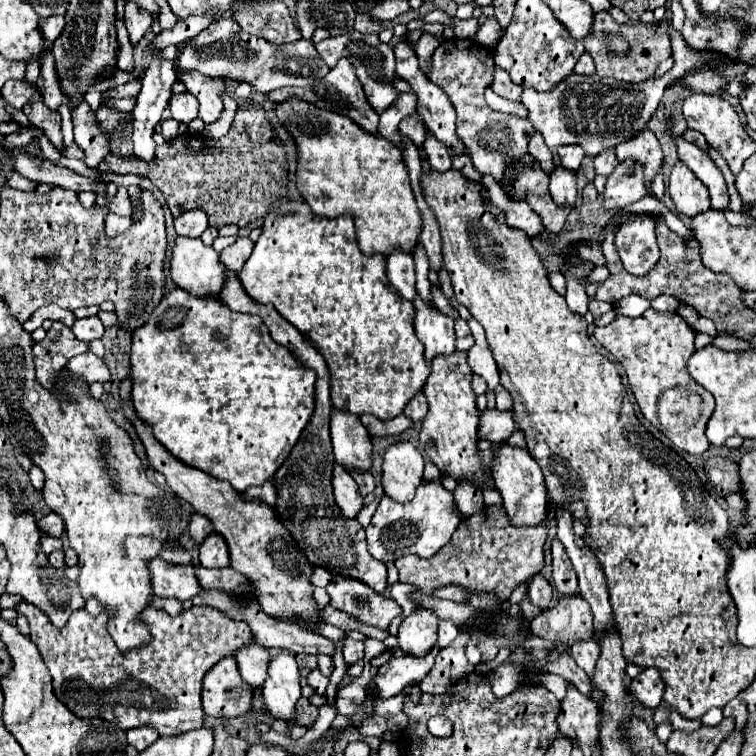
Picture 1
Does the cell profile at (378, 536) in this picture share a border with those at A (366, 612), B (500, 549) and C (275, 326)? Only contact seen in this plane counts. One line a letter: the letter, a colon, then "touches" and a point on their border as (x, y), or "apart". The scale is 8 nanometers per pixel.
A: apart
B: touches (436, 552)
C: touches (368, 549)

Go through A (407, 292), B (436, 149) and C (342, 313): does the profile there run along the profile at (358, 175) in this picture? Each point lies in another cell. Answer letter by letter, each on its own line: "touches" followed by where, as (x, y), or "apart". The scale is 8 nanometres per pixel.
A: touches (401, 250)
B: apart
C: touches (354, 227)

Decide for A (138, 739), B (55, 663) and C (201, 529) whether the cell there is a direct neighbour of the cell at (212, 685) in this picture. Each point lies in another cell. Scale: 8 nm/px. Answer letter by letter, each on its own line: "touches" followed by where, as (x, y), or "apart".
A: apart
B: touches (204, 678)
C: apart

